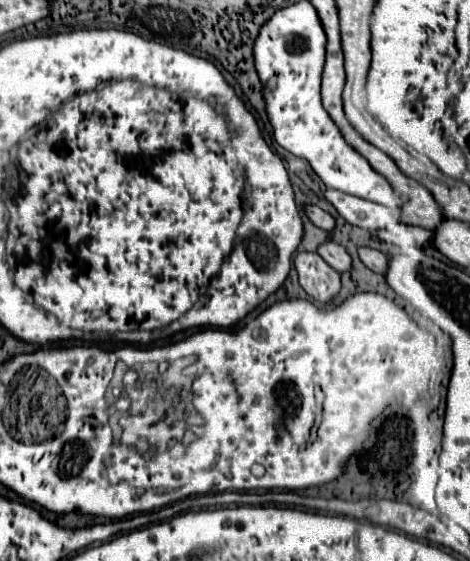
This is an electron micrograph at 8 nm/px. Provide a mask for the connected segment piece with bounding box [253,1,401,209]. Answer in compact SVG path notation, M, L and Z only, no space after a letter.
M309 1L283 7L263 23L253 45L253 63L261 85L265 87L263 101L275 141L283 149L309 161L311 169L329 189L371 199L389 209L397 209L397 205L401 205L401 199L393 193L385 177L375 173L371 165L345 143L337 125L321 105L319 83L325 63L325 33Z

